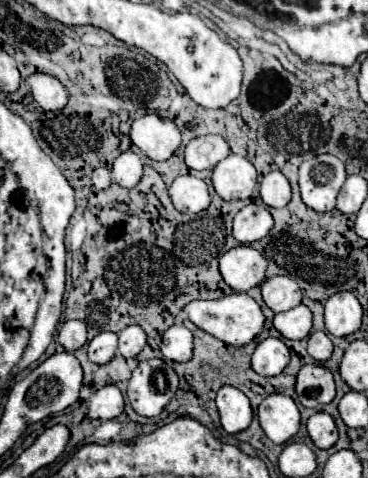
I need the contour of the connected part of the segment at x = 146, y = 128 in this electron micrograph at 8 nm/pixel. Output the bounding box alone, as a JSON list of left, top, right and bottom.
[130,115,180,161]

